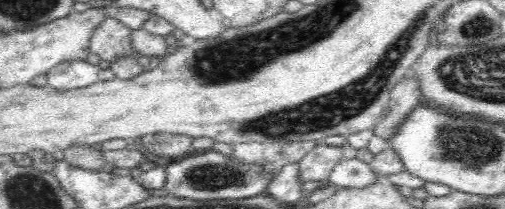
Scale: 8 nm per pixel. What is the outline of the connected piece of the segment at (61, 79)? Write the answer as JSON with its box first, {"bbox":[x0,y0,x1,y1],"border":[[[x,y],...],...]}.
{"bbox":[46,60,100,91],"border":[[[87,60],[60,63],[46,73],[47,83],[59,91],[81,90],[100,80],[99,70]]]}

